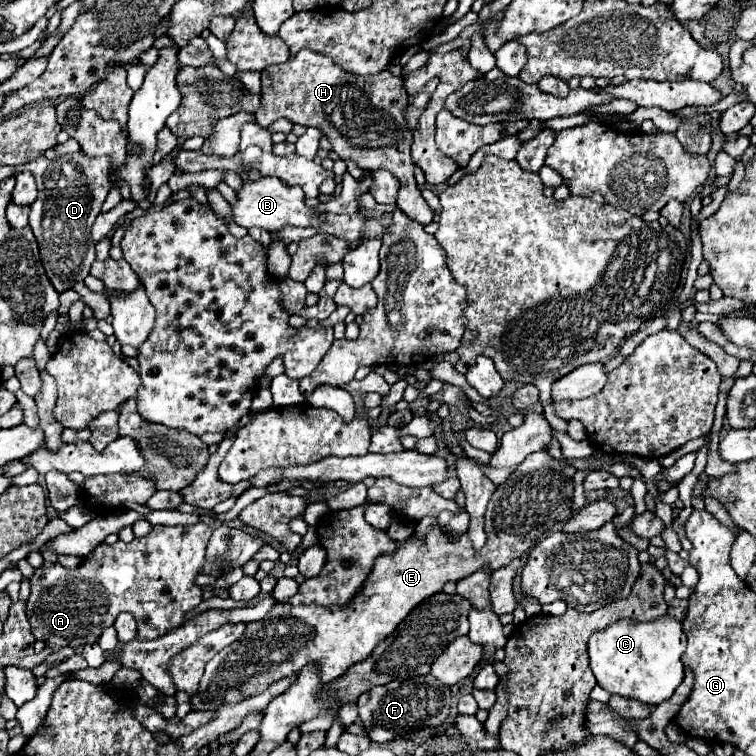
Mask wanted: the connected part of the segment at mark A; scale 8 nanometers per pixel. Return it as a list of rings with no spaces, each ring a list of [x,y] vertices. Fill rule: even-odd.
[[[197,522],[197,524],[191,524],[191,526],[153,526],[153,530],[151,530],[147,536],[135,538],[131,544],[125,544],[125,542],[121,542],[121,540],[117,540],[115,544],[105,544],[105,542],[99,544],[99,548],[95,548],[95,552],[91,552],[91,556],[87,556],[87,558],[79,564],[79,568],[75,568],[75,570],[63,568],[63,566],[59,566],[59,564],[49,564],[49,562],[45,562],[41,568],[35,570],[35,574],[33,574],[33,578],[31,578],[31,596],[29,596],[29,600],[27,600],[27,616],[29,616],[29,620],[31,620],[33,634],[37,636],[37,640],[45,640],[45,644],[51,646],[53,650],[59,650],[61,646],[73,646],[73,648],[77,648],[77,646],[83,646],[83,644],[93,644],[93,642],[97,642],[101,630],[107,628],[107,626],[111,626],[111,624],[115,622],[115,618],[117,618],[121,612],[133,614],[133,618],[137,620],[137,638],[143,638],[143,640],[153,640],[153,638],[159,638],[159,636],[171,632],[173,628],[179,628],[179,626],[185,622],[187,612],[195,610],[195,608],[201,604],[201,600],[203,600],[203,598],[201,598],[203,590],[195,584],[195,578],[201,574],[201,568],[203,568],[203,564],[205,564],[205,548],[207,548],[207,542],[209,542],[209,538],[211,538],[211,532],[213,532],[213,528],[211,528],[207,522]]]

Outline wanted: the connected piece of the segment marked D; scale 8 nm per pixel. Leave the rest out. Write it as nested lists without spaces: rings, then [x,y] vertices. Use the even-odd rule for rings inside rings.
[[[79,150],[57,156],[53,160],[41,156],[35,162],[25,164],[23,170],[31,170],[35,174],[39,188],[39,198],[31,206],[29,226],[37,238],[41,260],[53,288],[57,292],[65,292],[73,282],[85,280],[91,264],[95,262],[95,244],[89,238],[89,230],[113,186],[109,178],[111,158],[93,158]],[[65,178],[69,186],[65,186]]]

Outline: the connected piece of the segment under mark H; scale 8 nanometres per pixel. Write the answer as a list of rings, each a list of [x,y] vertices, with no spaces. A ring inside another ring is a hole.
[[[305,48],[287,62],[261,72],[261,106],[255,112],[255,118],[263,128],[277,118],[319,128],[341,160],[353,160],[365,172],[391,172],[401,184],[397,206],[419,224],[427,224],[433,220],[433,214],[413,178],[413,130],[407,128],[405,108],[407,92],[399,76],[393,76],[389,70],[381,70],[373,76],[355,76],[343,72],[343,68],[329,56]]]

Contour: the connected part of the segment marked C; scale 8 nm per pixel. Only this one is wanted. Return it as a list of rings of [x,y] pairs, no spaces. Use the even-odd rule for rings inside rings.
[[[663,616],[659,622],[615,622],[589,638],[591,670],[601,688],[611,694],[635,698],[657,706],[671,698],[683,680],[681,654],[685,652],[685,634],[681,622]]]

